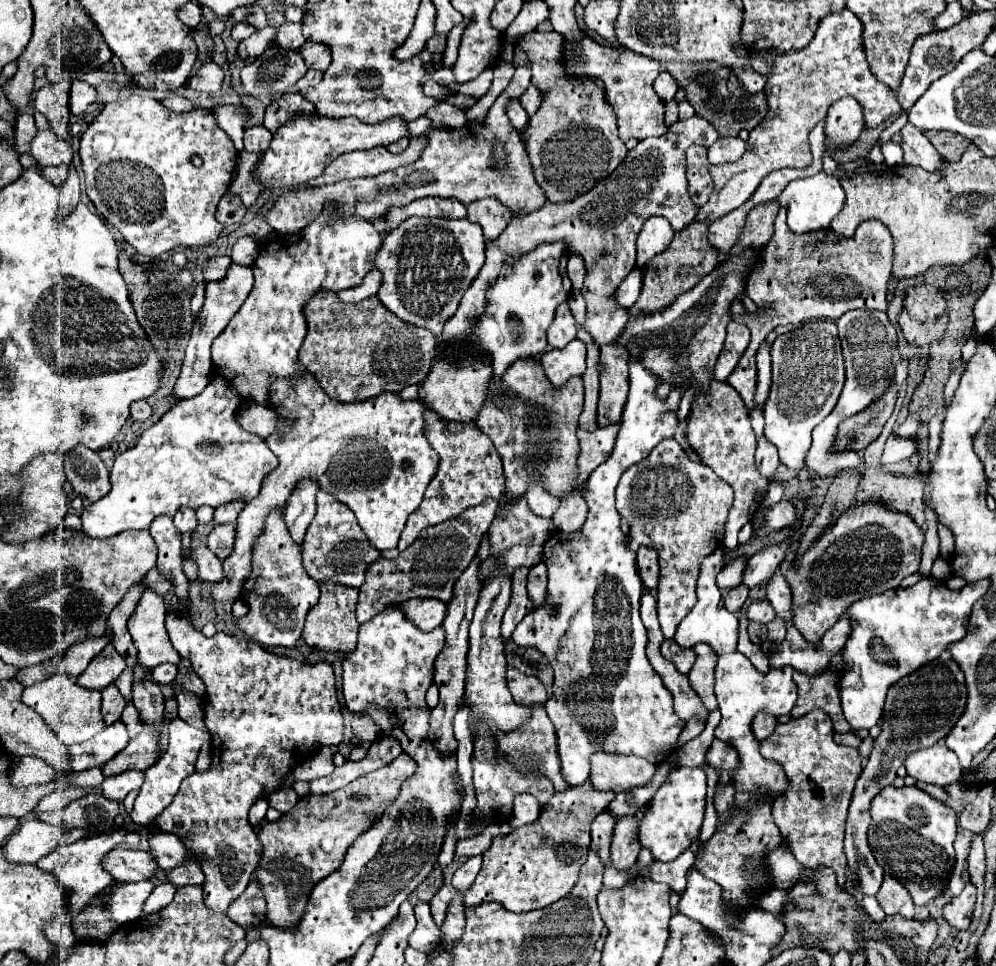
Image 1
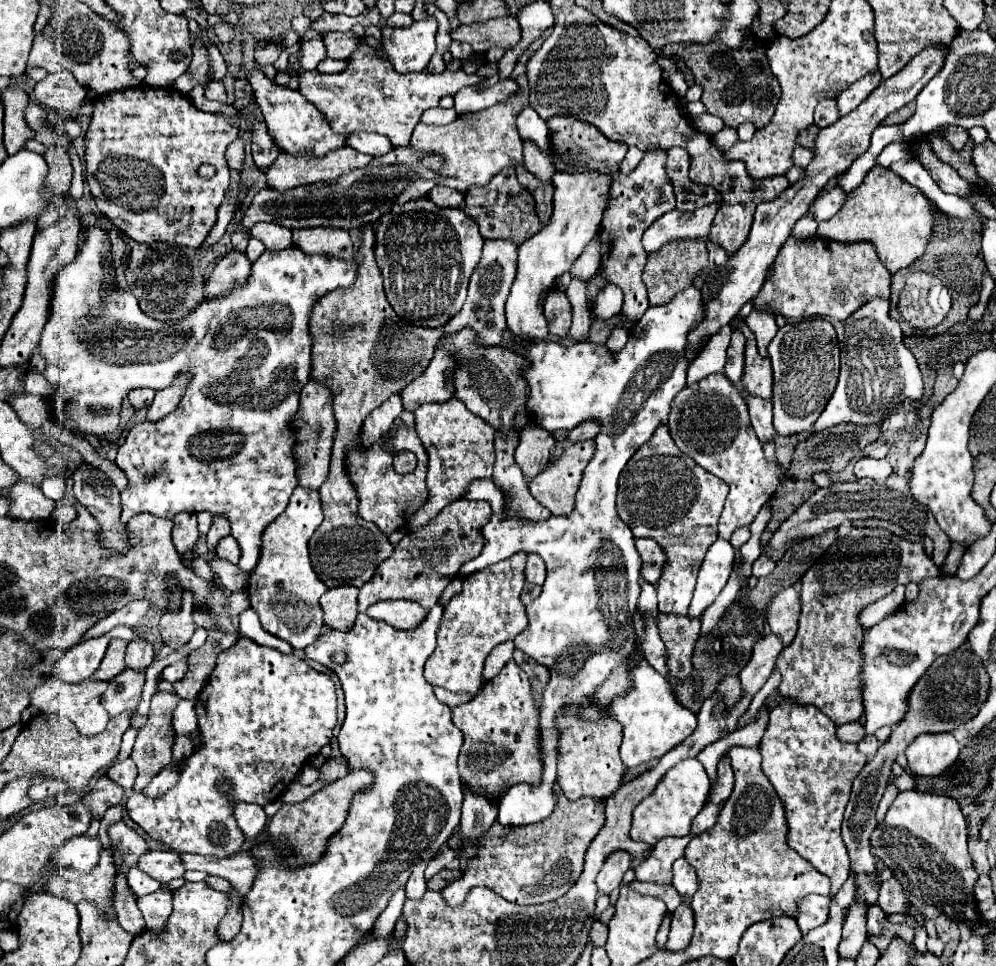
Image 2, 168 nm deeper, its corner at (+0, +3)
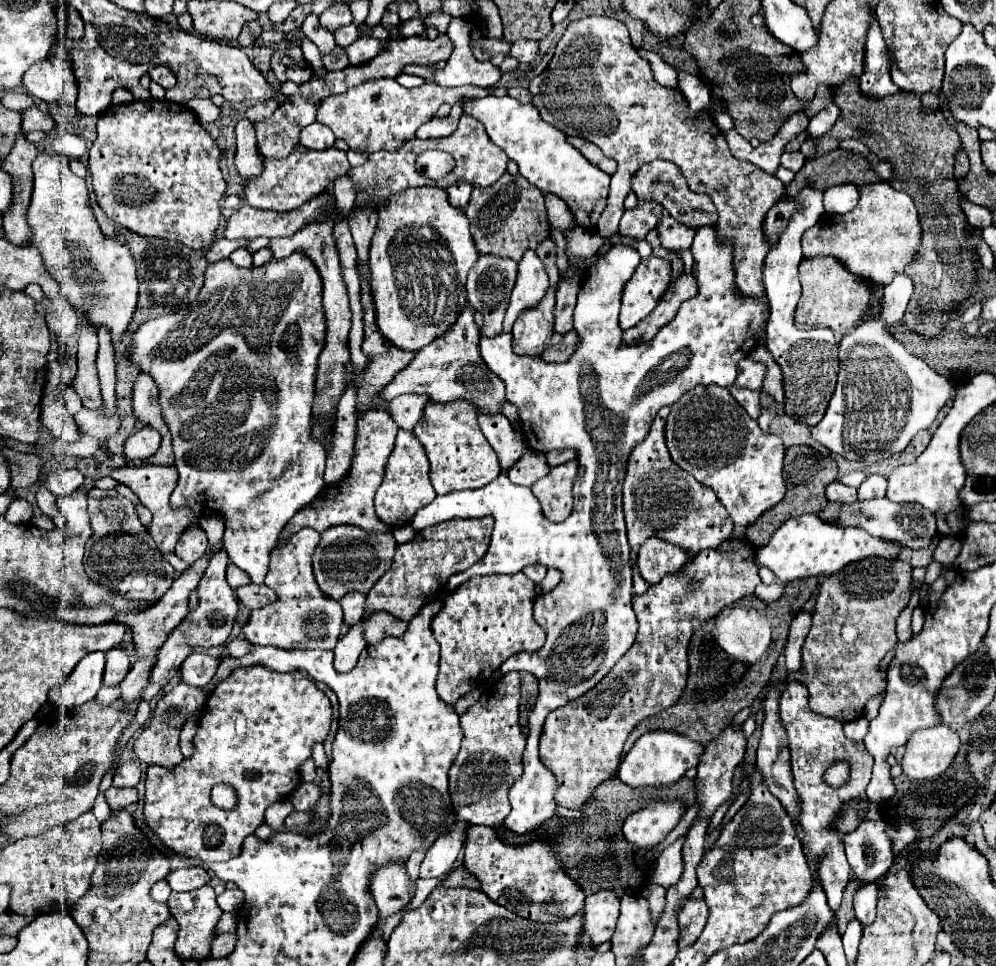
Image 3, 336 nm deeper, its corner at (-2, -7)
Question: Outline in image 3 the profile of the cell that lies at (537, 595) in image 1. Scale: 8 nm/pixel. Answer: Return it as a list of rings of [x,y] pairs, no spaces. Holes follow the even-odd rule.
[[[525,566],[525,568],[523,568],[523,574],[525,574],[527,578],[531,578],[535,584],[539,584],[539,582],[545,578],[547,568],[545,568],[545,566]]]

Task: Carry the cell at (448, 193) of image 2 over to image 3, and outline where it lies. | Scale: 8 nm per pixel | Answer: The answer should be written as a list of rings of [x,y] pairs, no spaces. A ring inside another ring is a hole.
[[[457,182],[457,184],[449,186],[449,188],[447,188],[447,192],[449,192],[449,202],[451,202],[453,206],[457,206],[457,208],[467,206],[469,196],[471,196],[471,190],[473,190],[473,186],[467,184],[467,182]]]

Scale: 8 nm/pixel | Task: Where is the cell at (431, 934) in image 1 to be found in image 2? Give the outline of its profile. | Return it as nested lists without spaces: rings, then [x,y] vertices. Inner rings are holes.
[[[421,862],[419,866],[415,864],[415,866],[411,868],[411,878],[409,878],[407,886],[405,886],[407,898],[417,900],[417,896],[423,896],[423,894],[425,894],[425,890],[427,890],[427,886],[425,886],[425,876],[423,876],[425,866],[427,866],[427,862]]]

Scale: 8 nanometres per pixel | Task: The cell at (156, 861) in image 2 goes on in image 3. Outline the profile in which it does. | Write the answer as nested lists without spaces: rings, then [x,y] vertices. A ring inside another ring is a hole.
[[[193,866],[193,868],[171,870],[167,880],[175,892],[189,892],[189,890],[197,890],[199,886],[209,884],[211,876],[201,866]]]

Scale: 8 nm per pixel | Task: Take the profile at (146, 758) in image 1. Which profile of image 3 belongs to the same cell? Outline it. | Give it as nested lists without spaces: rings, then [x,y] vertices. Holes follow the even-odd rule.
[[[183,682],[177,684],[173,690],[169,690],[157,702],[149,726],[145,730],[141,730],[141,734],[137,736],[137,740],[133,744],[133,750],[135,750],[137,758],[141,762],[145,762],[145,764],[161,764],[163,768],[169,770],[175,768],[183,760],[183,754],[179,750],[179,730],[185,724],[187,716],[197,714],[197,712],[201,712],[205,708],[205,702],[207,702],[207,694],[201,688],[187,686]]]

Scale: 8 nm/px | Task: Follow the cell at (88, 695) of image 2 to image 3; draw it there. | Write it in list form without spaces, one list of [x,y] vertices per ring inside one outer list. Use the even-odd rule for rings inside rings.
[[[101,686],[101,690],[99,690],[99,694],[97,694],[95,700],[97,700],[99,706],[111,706],[117,698],[119,698],[119,686]]]

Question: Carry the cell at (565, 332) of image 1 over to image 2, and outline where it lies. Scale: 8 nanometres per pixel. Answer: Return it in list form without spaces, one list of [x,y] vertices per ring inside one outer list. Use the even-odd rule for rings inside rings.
[[[561,290],[549,292],[545,300],[545,318],[549,324],[549,334],[557,338],[565,338],[571,328],[571,304]]]

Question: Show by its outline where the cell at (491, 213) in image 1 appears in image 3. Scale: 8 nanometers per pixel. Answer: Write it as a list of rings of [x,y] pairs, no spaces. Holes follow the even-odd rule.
[[[505,172],[495,184],[487,188],[473,188],[465,214],[471,222],[471,236],[479,254],[497,254],[499,258],[519,262],[525,250],[535,250],[539,242],[551,234],[543,192],[529,184],[521,174],[513,176]]]

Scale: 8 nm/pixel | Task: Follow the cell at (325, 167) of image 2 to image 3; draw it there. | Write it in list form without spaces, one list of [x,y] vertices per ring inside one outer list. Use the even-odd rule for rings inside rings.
[[[297,144],[287,158],[281,158],[281,160],[263,158],[263,172],[257,178],[241,178],[243,198],[245,198],[245,204],[257,210],[275,210],[275,212],[295,210],[307,200],[323,194],[333,184],[333,180],[349,172],[349,168],[351,166],[343,150],[337,150],[337,148],[309,150]]]

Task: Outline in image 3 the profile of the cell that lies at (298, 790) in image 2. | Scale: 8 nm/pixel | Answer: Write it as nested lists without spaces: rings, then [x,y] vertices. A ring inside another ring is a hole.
[[[281,800],[281,802],[275,802],[267,808],[267,814],[265,814],[265,822],[267,826],[273,828],[273,832],[279,832],[283,828],[283,820],[293,812],[293,806],[291,802],[287,800]]]

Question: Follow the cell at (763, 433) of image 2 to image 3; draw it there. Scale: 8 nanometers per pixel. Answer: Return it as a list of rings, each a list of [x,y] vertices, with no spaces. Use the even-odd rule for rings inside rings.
[[[731,384],[729,386],[729,392],[731,392],[731,396],[747,410],[747,414],[751,416],[751,418],[759,418],[759,414],[761,414],[761,402],[759,402],[759,392],[753,392],[753,390],[747,390],[747,388],[739,388],[739,386],[735,386],[735,384]]]

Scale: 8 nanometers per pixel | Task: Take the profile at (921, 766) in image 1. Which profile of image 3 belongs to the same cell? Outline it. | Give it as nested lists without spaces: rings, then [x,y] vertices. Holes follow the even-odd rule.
[[[949,726],[915,730],[903,754],[903,774],[913,780],[929,780],[947,770],[961,746],[959,734]]]

